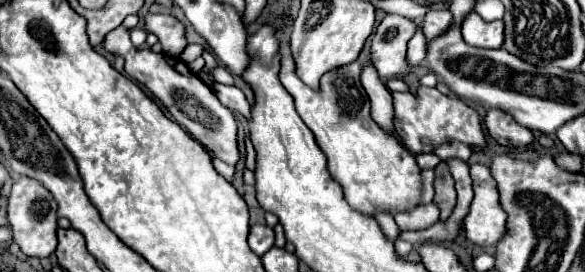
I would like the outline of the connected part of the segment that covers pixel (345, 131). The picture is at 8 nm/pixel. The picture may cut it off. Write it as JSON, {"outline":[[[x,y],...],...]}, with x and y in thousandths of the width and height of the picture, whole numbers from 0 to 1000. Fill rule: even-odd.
{"outline":[[[494,92],[477,99],[480,143],[480,305],[501,349],[504,393],[511,430],[521,460],[535,482],[542,533],[559,577],[559,614],[569,658],[583,673],[590,702],[593,746],[631,798],[648,776],[665,783],[692,783],[716,754],[723,673],[720,673],[720,621],[709,599],[709,577],[682,526],[682,511],[658,474],[651,474],[634,438],[634,379],[624,327],[614,305],[617,239],[607,224],[600,239],[579,246],[562,261],[549,290],[549,335],[532,335],[515,290],[504,276],[504,224],[494,180]],[[679,695],[685,702],[685,746],[675,746],[682,724]]]}

